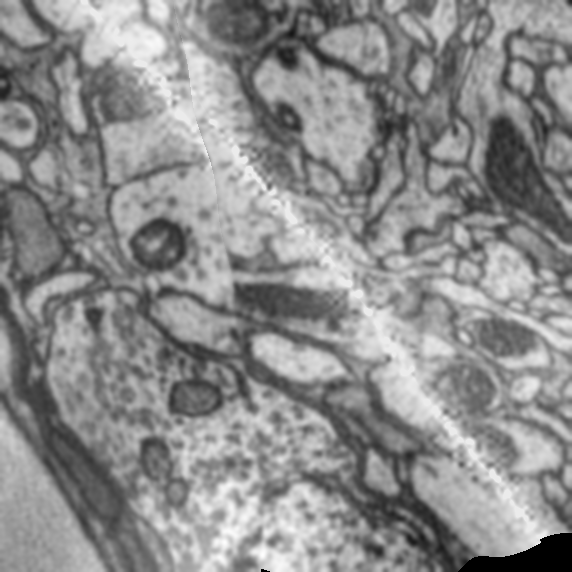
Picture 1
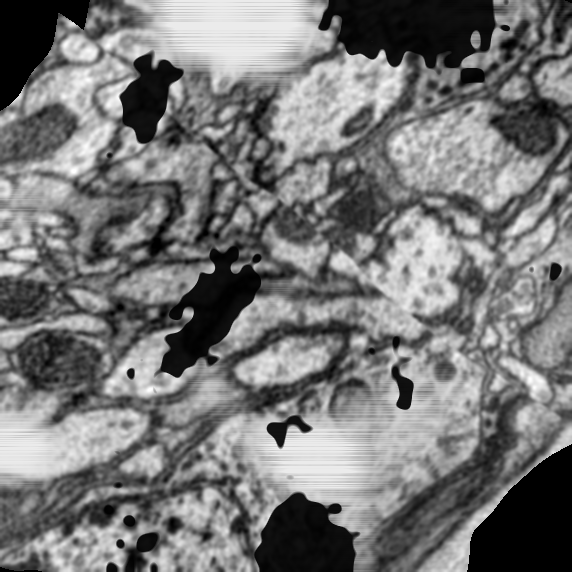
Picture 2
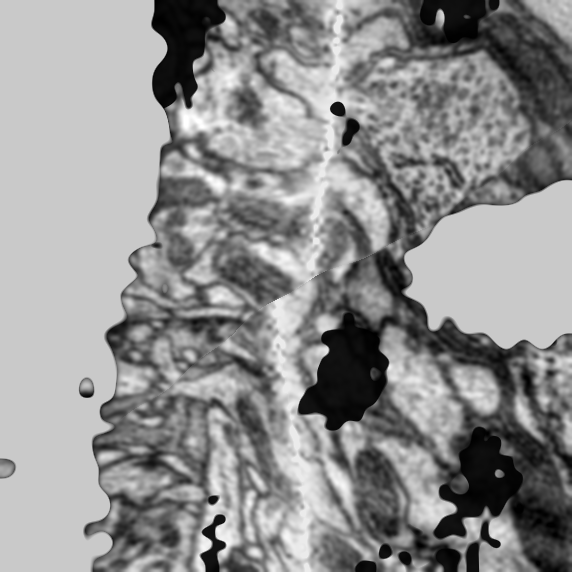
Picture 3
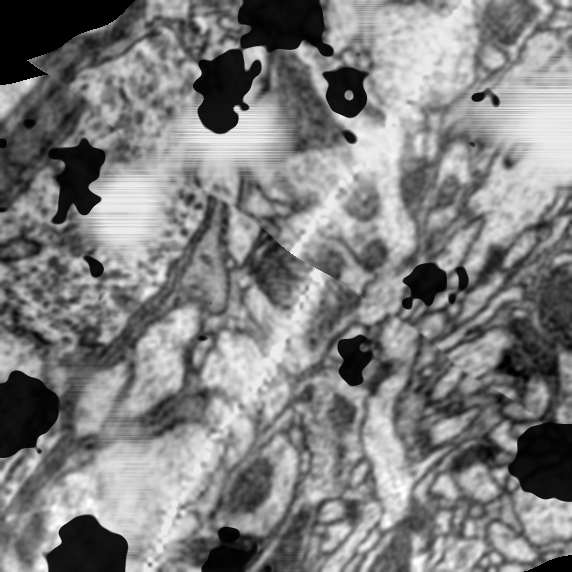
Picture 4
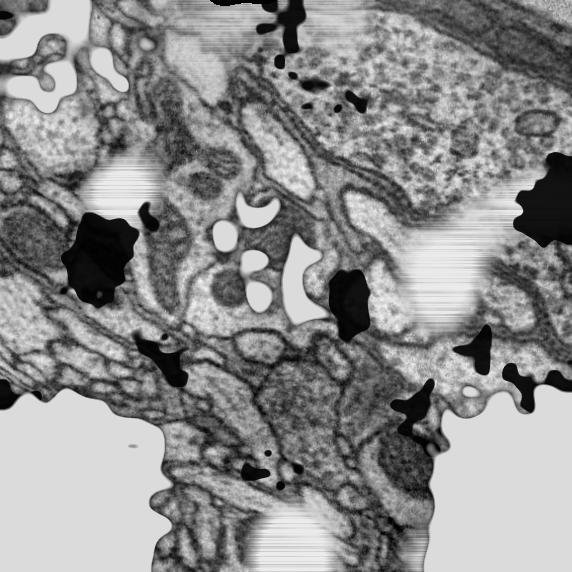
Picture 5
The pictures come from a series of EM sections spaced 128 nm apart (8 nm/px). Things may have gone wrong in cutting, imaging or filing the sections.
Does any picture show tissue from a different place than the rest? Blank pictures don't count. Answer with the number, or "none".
none

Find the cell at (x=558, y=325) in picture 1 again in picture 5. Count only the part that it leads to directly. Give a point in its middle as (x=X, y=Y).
(x=327, y=514)

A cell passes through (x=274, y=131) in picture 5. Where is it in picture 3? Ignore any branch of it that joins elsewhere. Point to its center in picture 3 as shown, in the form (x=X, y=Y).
(x=361, y=194)

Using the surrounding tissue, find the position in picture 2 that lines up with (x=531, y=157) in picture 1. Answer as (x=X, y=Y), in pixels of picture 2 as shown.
(x=35, y=101)

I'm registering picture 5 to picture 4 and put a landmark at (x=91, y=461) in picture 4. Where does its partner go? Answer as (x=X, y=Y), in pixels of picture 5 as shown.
(x=525, y=361)

